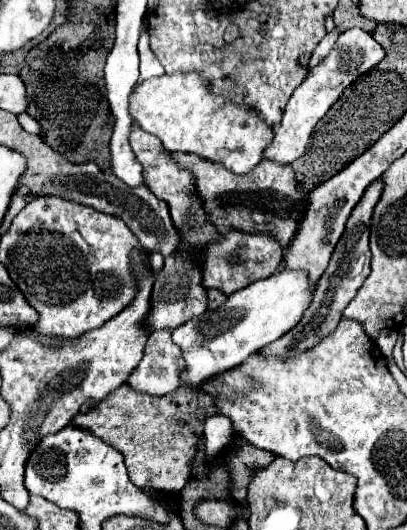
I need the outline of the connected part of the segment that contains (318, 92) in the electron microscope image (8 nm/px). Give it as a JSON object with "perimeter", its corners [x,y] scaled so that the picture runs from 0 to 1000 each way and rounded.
{"perimeter":[[[892,53],[848,57],[833,68],[833,75],[823,79],[823,87],[813,91],[813,98],[759,136],[759,143],[740,155],[740,162],[710,185],[695,226],[690,226],[686,242],[676,242],[676,260],[661,272],[661,279],[651,279],[646,294],[656,302],[690,306],[690,309],[730,302],[754,283],[754,268],[759,268],[759,257],[764,257],[774,234],[833,189],[843,170],[862,155],[872,155],[887,140],[897,140],[921,121],[931,121],[941,113],[941,106],[946,106],[946,94],[916,75],[916,68],[907,60],[897,60]]]}

